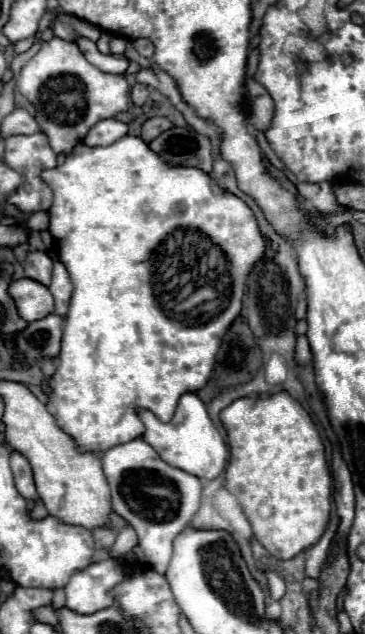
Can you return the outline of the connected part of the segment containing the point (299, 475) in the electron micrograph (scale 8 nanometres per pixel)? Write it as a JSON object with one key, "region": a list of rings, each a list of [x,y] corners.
{"region":[[[280,391],[266,399],[236,399],[220,413],[220,421],[226,429],[230,451],[226,489],[238,499],[258,543],[276,559],[292,559],[304,549],[316,545],[330,521],[332,475],[326,465],[322,439],[304,407],[286,391]]]}

